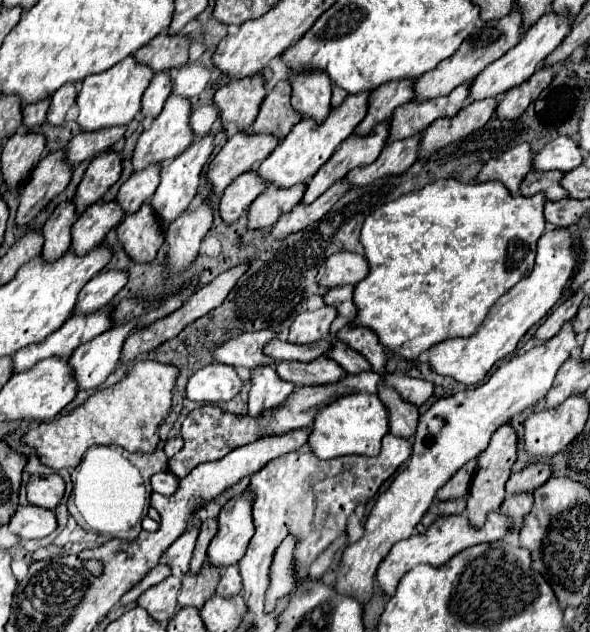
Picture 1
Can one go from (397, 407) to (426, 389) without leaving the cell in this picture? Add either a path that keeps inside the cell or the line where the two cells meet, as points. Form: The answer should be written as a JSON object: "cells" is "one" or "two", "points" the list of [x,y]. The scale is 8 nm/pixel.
{"cells":"two","points":[[384,377],[384,381],[386,381],[388,387],[393,387],[403,397],[403,400],[406,400],[408,403],[414,404],[419,409]]}

